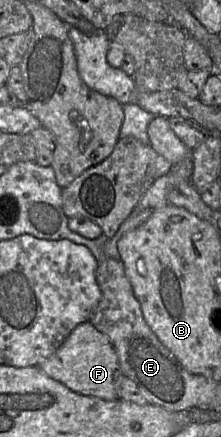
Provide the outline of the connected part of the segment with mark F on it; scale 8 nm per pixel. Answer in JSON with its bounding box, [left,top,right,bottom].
[37,321,125,401]

